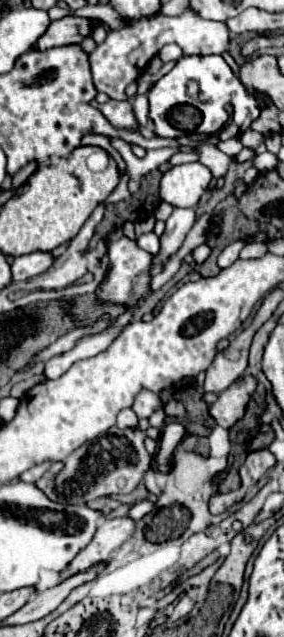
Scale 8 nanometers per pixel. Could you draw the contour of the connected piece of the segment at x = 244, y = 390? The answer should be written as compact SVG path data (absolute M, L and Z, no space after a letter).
M244 375L232 387L218 395L218 399L210 405L208 413L216 421L216 425L230 429L238 419L242 419L250 393L256 389L256 379L252 375Z

